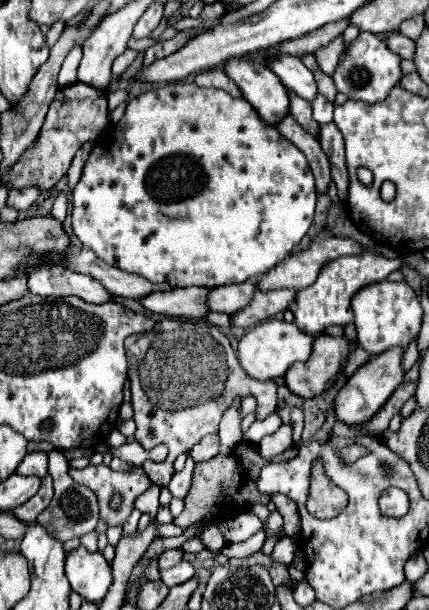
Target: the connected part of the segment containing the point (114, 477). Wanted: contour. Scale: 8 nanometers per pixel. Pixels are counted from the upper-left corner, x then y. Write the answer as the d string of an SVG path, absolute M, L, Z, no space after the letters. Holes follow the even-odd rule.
M89 465L85 469L69 469L69 475L77 483L87 485L97 493L101 519L105 519L109 525L125 523L133 509L135 497L151 487L151 479L143 471L143 467L133 467L131 471L115 473L105 465ZM113 495L121 495L119 509L109 507Z

